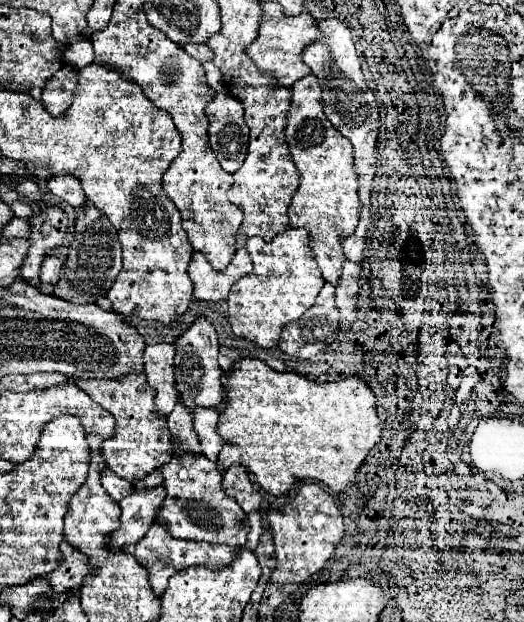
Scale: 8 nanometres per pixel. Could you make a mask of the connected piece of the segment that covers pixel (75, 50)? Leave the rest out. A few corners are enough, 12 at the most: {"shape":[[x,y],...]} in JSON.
{"shape":[[85,41],[65,51],[65,61],[77,69],[93,63],[93,47]]}

